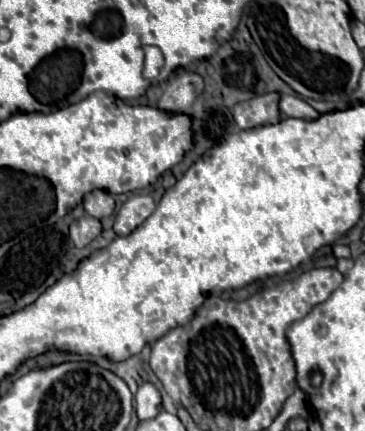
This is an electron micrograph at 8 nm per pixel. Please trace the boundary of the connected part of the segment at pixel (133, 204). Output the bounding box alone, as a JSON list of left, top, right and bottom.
[114,194,156,236]

